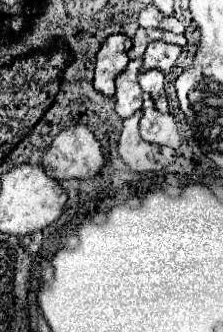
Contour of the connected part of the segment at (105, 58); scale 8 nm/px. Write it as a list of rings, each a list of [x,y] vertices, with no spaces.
[[[110,35],[96,55],[96,75],[94,75],[94,89],[106,97],[116,93],[114,79],[122,69],[128,65],[128,51],[132,41],[126,35]]]

